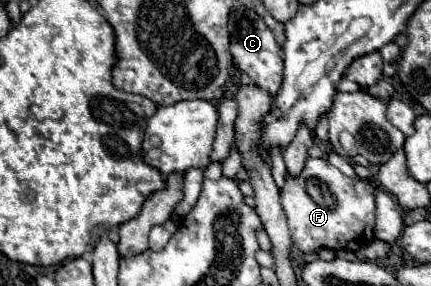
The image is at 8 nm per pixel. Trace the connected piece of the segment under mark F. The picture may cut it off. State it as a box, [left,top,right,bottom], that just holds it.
[281,158,375,254]

